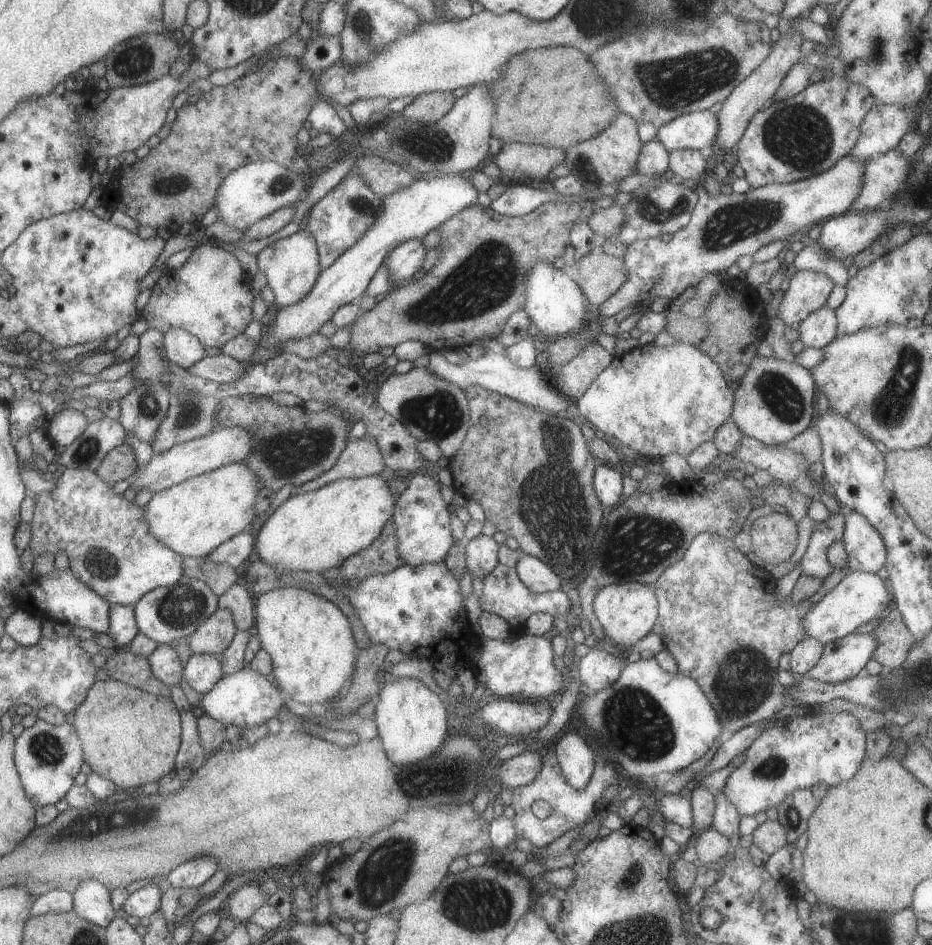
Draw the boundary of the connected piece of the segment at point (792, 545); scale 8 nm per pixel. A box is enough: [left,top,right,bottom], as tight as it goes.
[750,511,796,563]

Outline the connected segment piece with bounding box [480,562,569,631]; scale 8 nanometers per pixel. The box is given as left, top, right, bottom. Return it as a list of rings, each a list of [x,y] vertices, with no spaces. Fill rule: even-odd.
[[[499,562],[489,574],[486,574],[482,583],[481,610],[501,617],[514,631],[523,631],[526,618],[533,613],[544,612],[552,617],[563,614],[565,618],[569,610],[569,599],[561,590],[534,593],[519,580],[513,567],[503,566]]]

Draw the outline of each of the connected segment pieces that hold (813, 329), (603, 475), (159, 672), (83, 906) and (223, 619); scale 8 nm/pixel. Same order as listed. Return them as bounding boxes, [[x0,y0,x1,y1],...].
[[797,305,836,349],[592,462,621,506],[147,644,182,687],[72,879,118,929],[187,610,236,656]]

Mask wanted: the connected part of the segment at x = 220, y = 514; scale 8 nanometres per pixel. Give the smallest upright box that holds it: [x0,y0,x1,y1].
[143,461,259,559]

